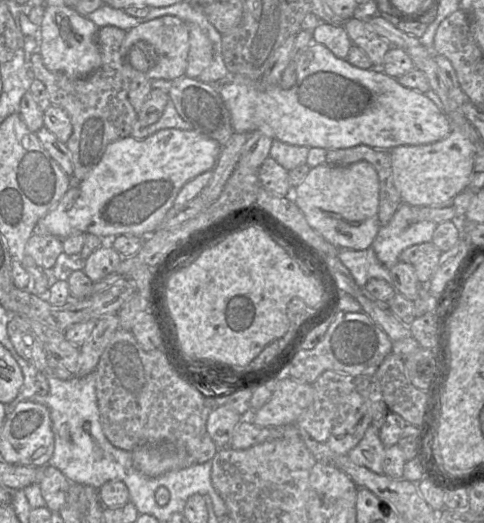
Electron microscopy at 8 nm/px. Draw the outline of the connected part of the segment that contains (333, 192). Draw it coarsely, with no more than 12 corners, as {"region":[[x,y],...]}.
{"region":[[367,161],[311,167],[291,197],[338,248],[381,227]]}

